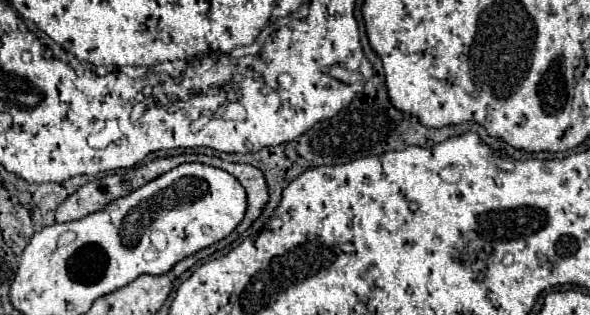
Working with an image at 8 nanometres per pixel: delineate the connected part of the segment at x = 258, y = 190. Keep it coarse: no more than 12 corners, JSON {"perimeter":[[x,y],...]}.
{"perimeter":[[199,155],[231,173],[247,193],[245,219],[237,237],[259,217],[265,207],[267,183],[253,165],[227,163],[219,157]]}

